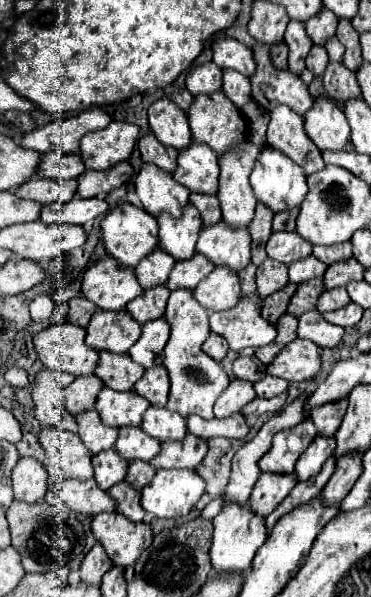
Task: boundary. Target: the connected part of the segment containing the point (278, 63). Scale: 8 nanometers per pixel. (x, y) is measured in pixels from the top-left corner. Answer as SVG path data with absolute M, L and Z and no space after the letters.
M283 42L277 46L271 46L271 60L273 60L275 68L279 68L279 70L287 68L287 46Z

